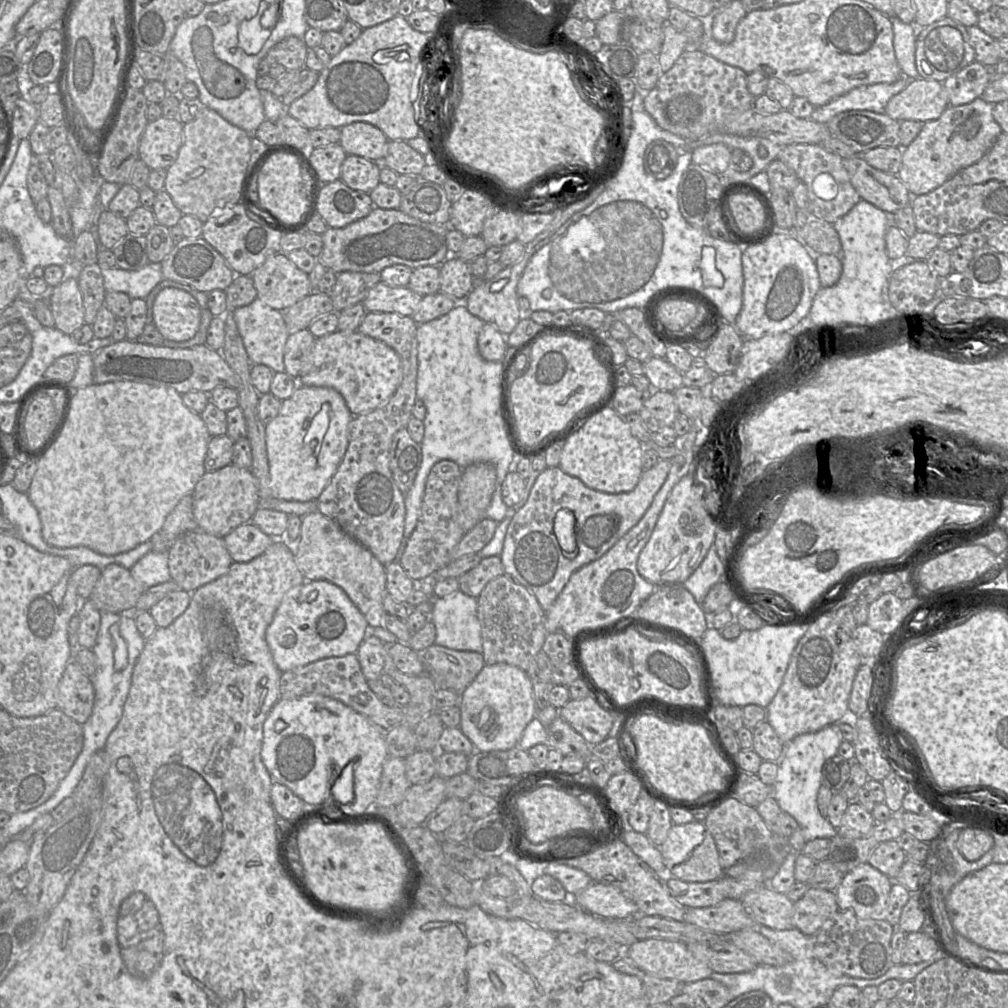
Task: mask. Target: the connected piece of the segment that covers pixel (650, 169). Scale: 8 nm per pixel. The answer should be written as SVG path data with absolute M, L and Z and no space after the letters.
M654 140L644 153L644 169L657 180L666 179L674 171L679 150L665 140Z

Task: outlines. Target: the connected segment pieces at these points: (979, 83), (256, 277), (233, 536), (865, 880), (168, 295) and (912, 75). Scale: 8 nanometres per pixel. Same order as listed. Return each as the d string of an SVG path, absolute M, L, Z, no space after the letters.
M973 61L944 82L949 106L959 106L981 98L991 80L991 70L984 64Z
M282 251L269 255L251 275L257 298L285 311L312 292L309 276Z
M252 522L239 525L223 537L233 562L245 563L261 555L274 541Z
M869 863L858 865L835 890L839 910L853 911L861 919L881 918L892 881Z
M167 287L154 300L153 318L165 339L183 342L197 333L201 323L201 309L188 292Z
M896 16L889 17L892 19L894 32L894 51L902 75L907 79L916 79L919 77L915 60L917 27L901 21Z

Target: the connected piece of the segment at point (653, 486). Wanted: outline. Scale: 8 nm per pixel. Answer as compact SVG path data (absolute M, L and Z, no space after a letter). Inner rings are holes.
M659 458L655 466L643 471L632 491L610 494L587 487L559 466L547 467L536 478L526 504L514 514L507 528L500 556L505 574L532 592L547 611L575 571L602 557L641 520L670 468L669 460ZM560 509L568 509L575 516L577 551L572 553L564 554L554 534L554 519Z

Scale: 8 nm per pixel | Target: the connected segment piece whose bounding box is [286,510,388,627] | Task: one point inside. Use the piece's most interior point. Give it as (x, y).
(323, 551)

